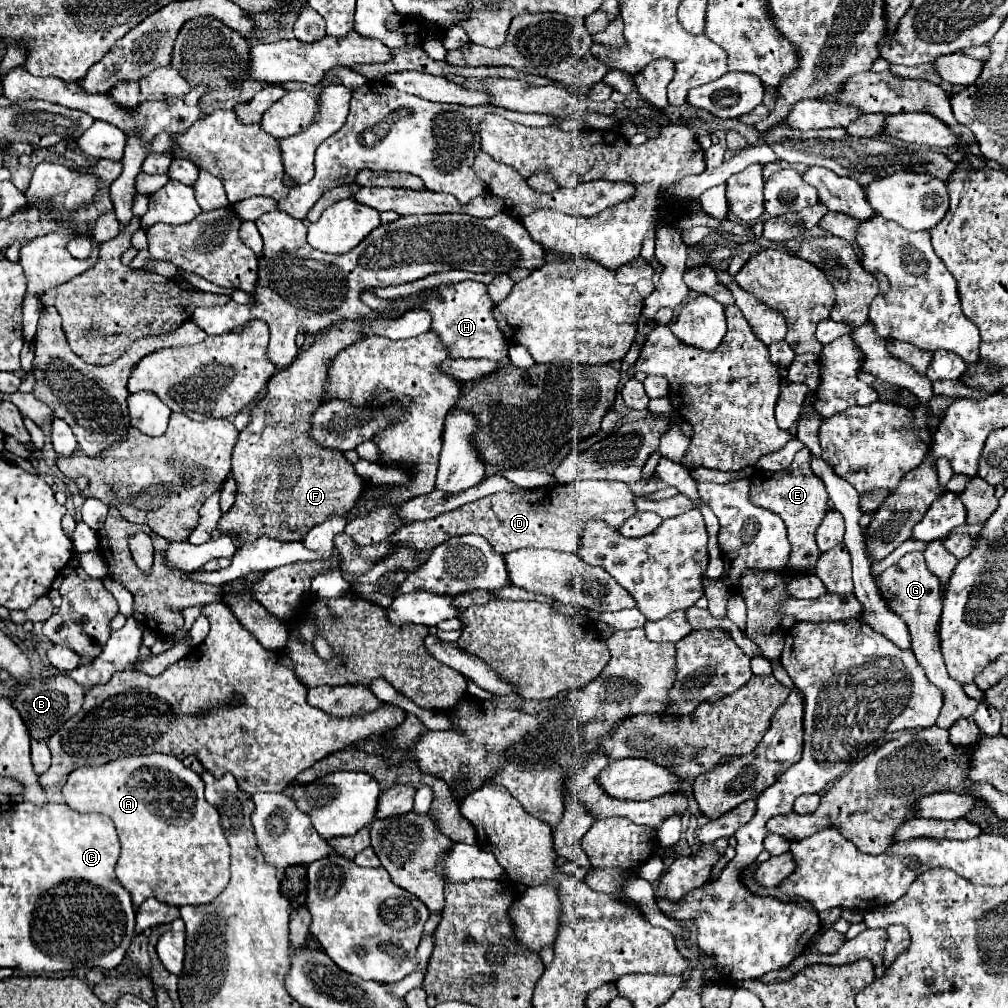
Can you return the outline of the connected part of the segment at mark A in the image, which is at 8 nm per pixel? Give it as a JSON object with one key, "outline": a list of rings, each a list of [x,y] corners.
{"outline":[[[149,754],[119,758],[97,768],[83,766],[69,774],[61,792],[71,810],[81,814],[99,812],[115,822],[121,842],[121,856],[115,872],[121,886],[131,894],[135,906],[143,904],[151,896],[169,906],[209,904],[225,884],[229,884],[229,844],[219,824],[219,812],[207,804],[201,776],[183,766],[179,758]]]}

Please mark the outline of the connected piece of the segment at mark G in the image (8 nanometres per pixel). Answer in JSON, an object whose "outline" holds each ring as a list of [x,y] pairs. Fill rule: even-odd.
{"outline":[[[909,552],[909,554],[905,554],[893,566],[889,566],[881,574],[877,574],[875,580],[877,580],[879,594],[881,596],[889,596],[889,604],[893,604],[891,612],[901,616],[905,620],[905,624],[909,626],[911,640],[913,640],[913,652],[915,652],[917,662],[925,668],[925,676],[929,678],[931,684],[935,684],[937,688],[941,688],[941,692],[945,692],[945,704],[943,704],[941,714],[937,718],[937,726],[947,730],[961,716],[973,716],[973,712],[975,712],[979,702],[969,698],[963,692],[963,688],[961,688],[961,684],[957,680],[949,678],[949,674],[945,670],[945,664],[943,664],[941,646],[939,646],[939,640],[937,640],[937,622],[941,620],[939,580],[927,570],[923,552]]]}

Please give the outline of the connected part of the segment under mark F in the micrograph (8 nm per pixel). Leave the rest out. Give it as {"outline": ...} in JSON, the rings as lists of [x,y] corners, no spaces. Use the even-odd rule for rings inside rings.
{"outline":[[[357,320],[337,324],[335,328],[329,328],[317,342],[311,344],[307,352],[301,352],[299,358],[279,374],[275,374],[269,380],[269,392],[267,396],[251,410],[253,420],[241,430],[239,440],[233,450],[233,478],[237,482],[237,494],[235,504],[227,514],[221,516],[217,528],[221,534],[235,532],[235,538],[239,544],[253,542],[261,536],[269,536],[281,542],[301,542],[305,540],[307,532],[329,520],[331,516],[345,516],[353,504],[359,500],[363,492],[363,478],[355,472],[355,468],[343,458],[343,452],[339,450],[327,450],[317,448],[317,444],[309,438],[309,420],[313,410],[323,402],[321,388],[327,378],[329,362],[341,352],[345,346],[355,344],[361,336],[361,324]]]}

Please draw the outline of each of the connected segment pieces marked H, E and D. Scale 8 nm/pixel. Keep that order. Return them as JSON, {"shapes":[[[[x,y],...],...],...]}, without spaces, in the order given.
{"shapes":[[[[473,280],[441,284],[439,288],[427,290],[425,300],[417,302],[415,308],[431,314],[431,330],[441,338],[441,344],[451,358],[487,358],[493,362],[507,358],[509,342],[499,330],[497,320],[493,320],[493,302],[485,284]]],[[[804,447],[795,455],[793,462],[787,468],[777,472],[755,470],[751,480],[753,504],[779,514],[789,530],[791,554],[785,568],[789,568],[789,572],[803,572],[803,574],[815,572],[815,562],[821,554],[815,544],[815,530],[821,524],[821,518],[825,518],[829,506],[825,484],[812,471],[810,459],[811,453],[807,447]]],[[[581,480],[577,484],[551,484],[545,488],[521,492],[495,492],[493,496],[469,502],[451,512],[443,512],[441,516],[435,516],[431,520],[407,524],[399,528],[397,534],[393,534],[393,540],[389,540],[389,544],[361,546],[357,552],[359,556],[365,556],[369,562],[375,564],[377,560],[381,560],[381,556],[389,556],[389,552],[393,552],[393,544],[405,544],[405,548],[425,552],[433,550],[437,544],[443,544],[443,540],[447,538],[479,534],[487,538],[487,542],[499,554],[521,548],[551,548],[577,554],[577,548],[581,548],[581,532],[585,532],[585,524],[589,520],[603,520],[615,530],[621,528],[621,536],[627,538],[647,536],[661,526],[661,518],[657,514],[637,510],[635,494],[627,484],[611,480]]]]}

